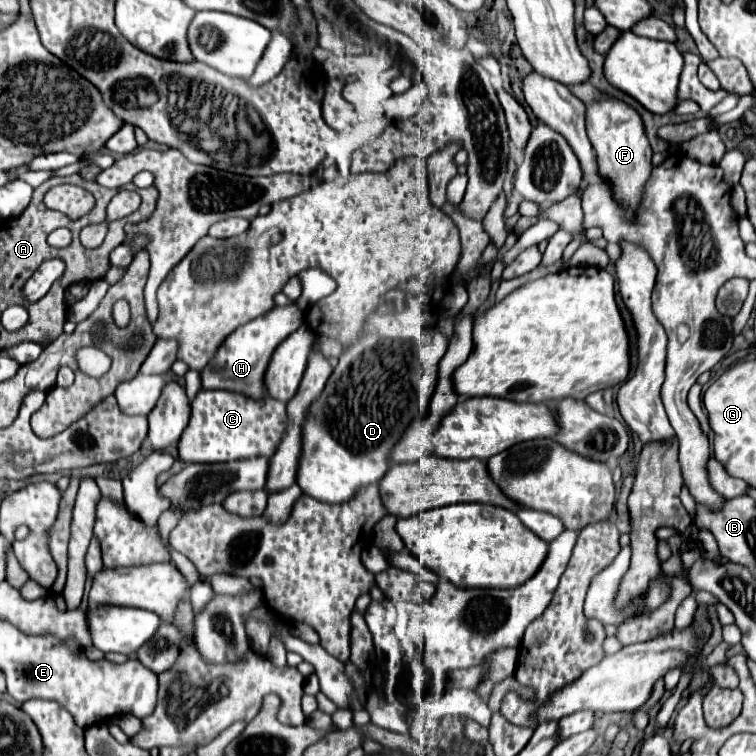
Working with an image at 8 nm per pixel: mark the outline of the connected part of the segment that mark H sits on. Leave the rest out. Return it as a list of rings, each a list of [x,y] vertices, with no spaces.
[[[286,305],[286,307],[276,307],[270,313],[242,325],[238,331],[232,331],[216,349],[210,363],[202,369],[200,373],[202,389],[226,389],[226,391],[244,393],[252,399],[262,399],[264,373],[274,349],[302,323],[304,323],[304,313],[298,309],[298,305]]]

